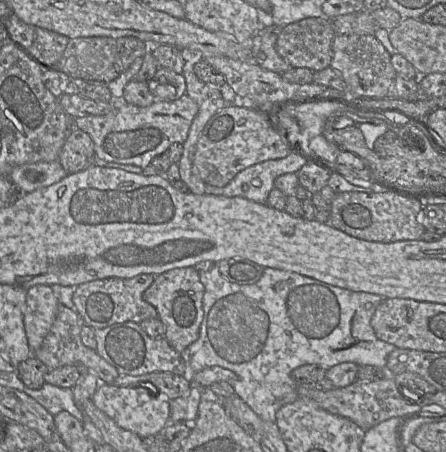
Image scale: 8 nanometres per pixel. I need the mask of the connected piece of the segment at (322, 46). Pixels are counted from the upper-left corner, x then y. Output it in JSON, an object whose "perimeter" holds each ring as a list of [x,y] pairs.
{"perimeter":[[[326,16],[304,18],[281,28],[276,50],[291,67],[323,70],[330,66],[335,35]]]}

